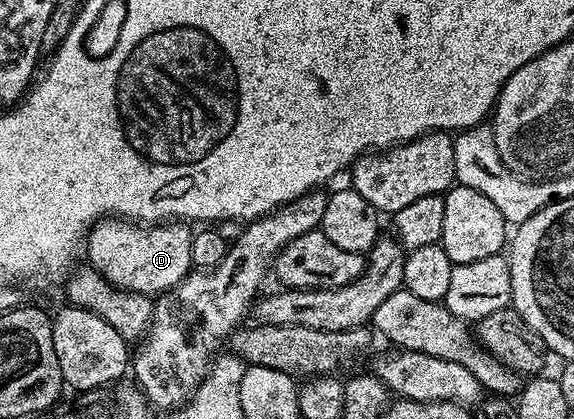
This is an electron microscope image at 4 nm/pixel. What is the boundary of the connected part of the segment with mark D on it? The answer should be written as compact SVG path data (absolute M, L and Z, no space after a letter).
M104 218L87 233L85 256L115 288L139 292L152 298L170 292L192 271L192 229L183 222L144 226L126 218Z

